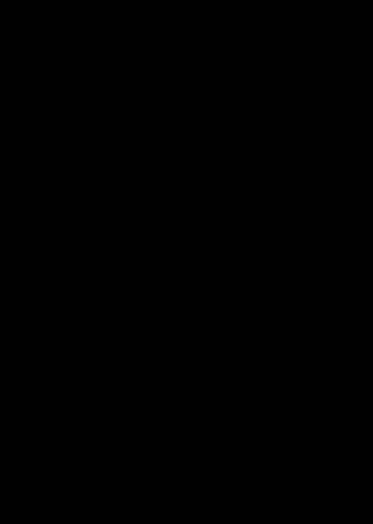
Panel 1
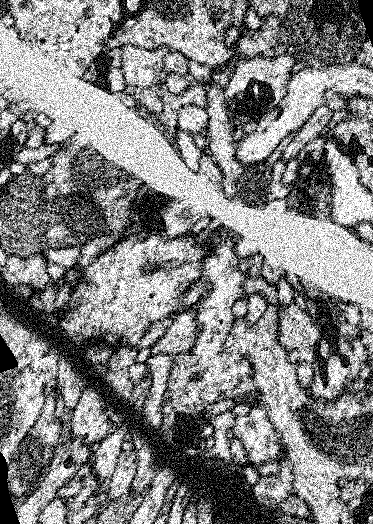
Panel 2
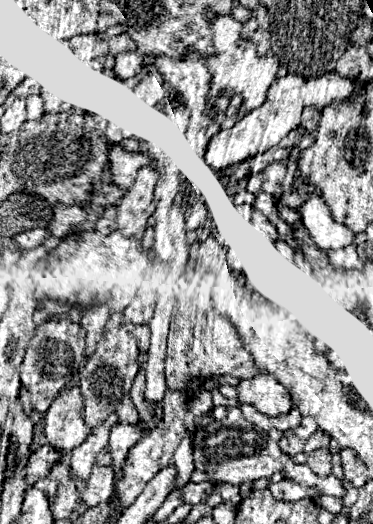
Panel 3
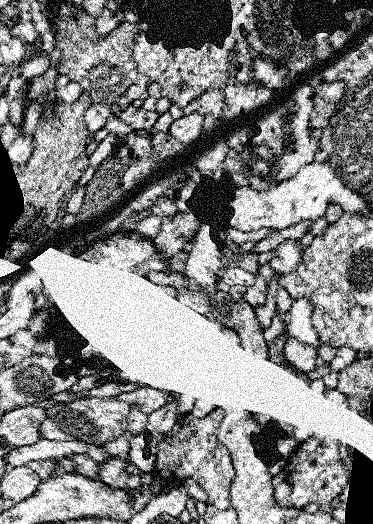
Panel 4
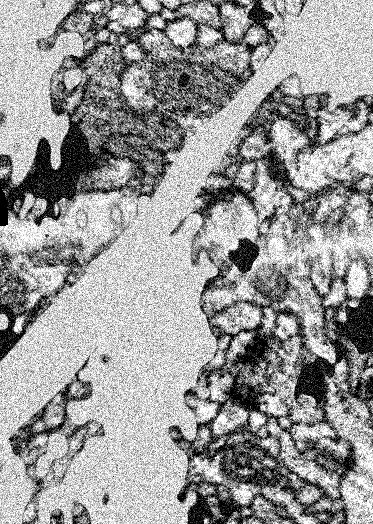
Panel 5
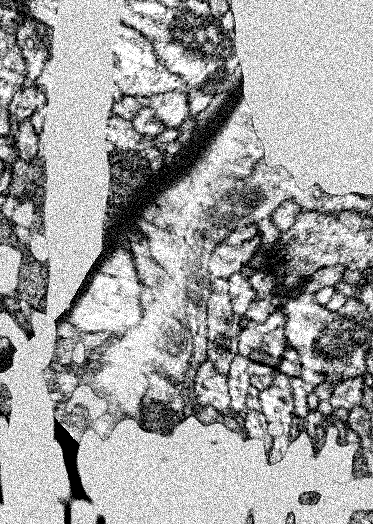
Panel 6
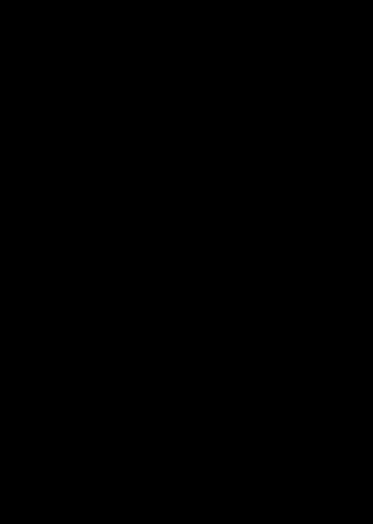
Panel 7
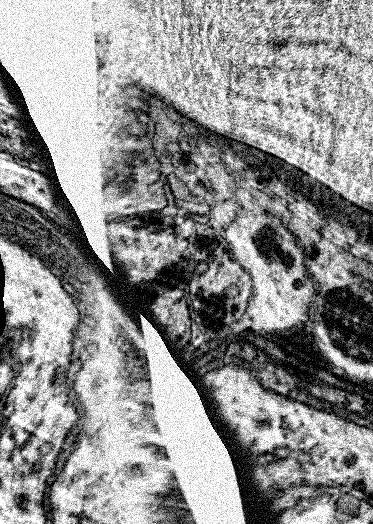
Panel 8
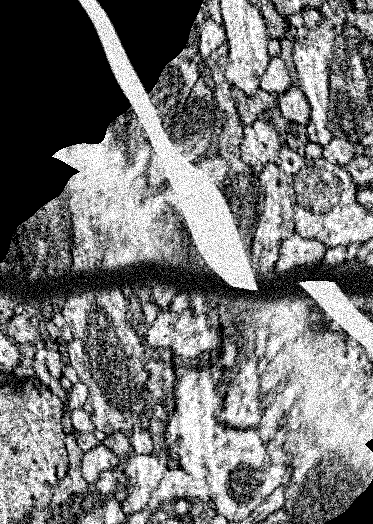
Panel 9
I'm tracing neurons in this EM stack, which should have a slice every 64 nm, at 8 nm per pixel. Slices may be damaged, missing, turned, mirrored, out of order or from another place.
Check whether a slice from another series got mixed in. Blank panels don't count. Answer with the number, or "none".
8

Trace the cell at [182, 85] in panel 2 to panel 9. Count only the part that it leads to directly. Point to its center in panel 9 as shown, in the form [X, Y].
[141, 442]

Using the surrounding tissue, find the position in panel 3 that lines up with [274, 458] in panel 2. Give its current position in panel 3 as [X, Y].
[295, 407]

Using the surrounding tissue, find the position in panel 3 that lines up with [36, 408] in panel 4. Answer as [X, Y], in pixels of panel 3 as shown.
[71, 390]

